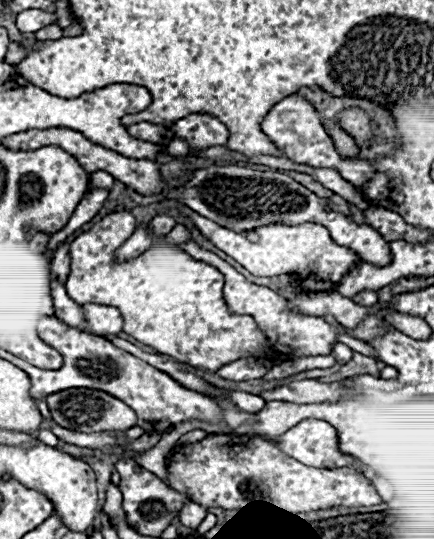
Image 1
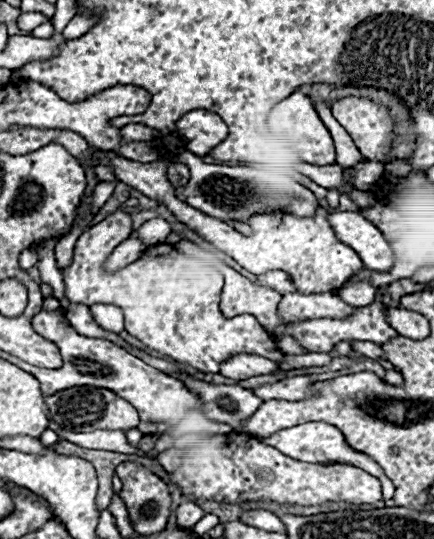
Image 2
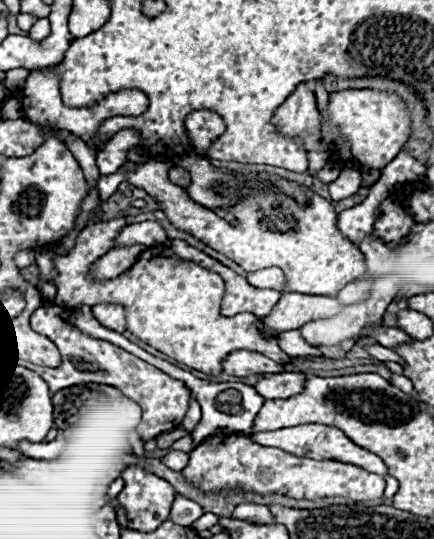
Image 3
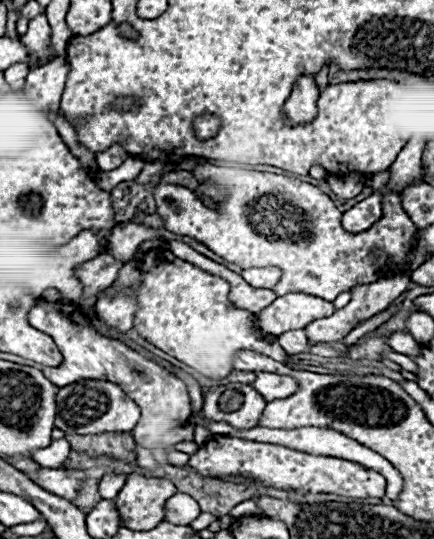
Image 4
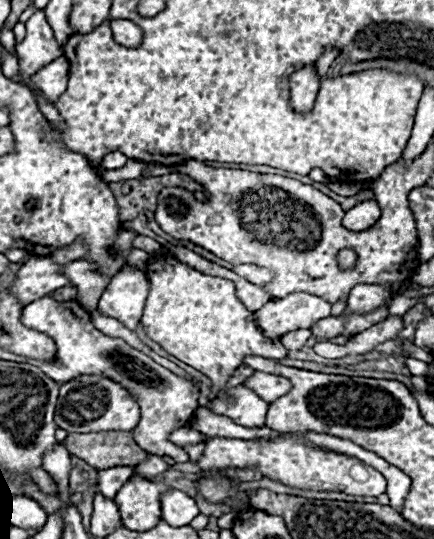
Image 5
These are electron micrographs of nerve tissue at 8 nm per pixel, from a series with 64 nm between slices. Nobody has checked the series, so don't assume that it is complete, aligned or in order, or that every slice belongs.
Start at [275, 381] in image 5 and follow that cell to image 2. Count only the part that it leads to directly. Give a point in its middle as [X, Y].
[296, 389]

